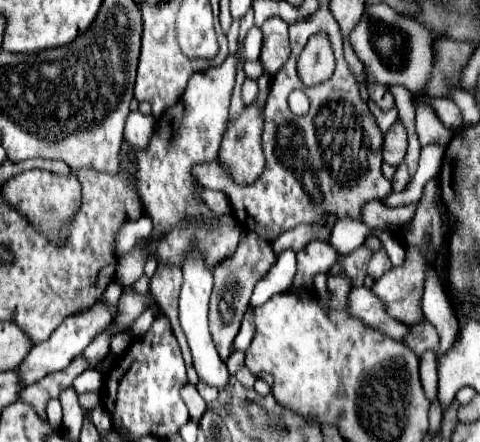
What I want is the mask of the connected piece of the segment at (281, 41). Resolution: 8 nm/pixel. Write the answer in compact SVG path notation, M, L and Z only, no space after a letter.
M274 16L262 25L263 43L260 63L264 71L276 75L276 71L290 59L288 24Z

